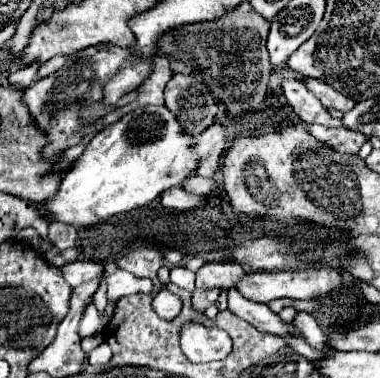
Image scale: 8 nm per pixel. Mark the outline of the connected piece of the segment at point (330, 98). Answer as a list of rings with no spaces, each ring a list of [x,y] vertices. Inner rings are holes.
[[[301,78],[301,82],[321,100],[321,104],[323,104],[325,108],[337,108],[337,110],[341,110],[341,112],[349,112],[349,110],[355,106],[353,100],[345,98],[343,94],[339,94],[335,88],[327,86],[327,84],[321,82],[321,80]]]

